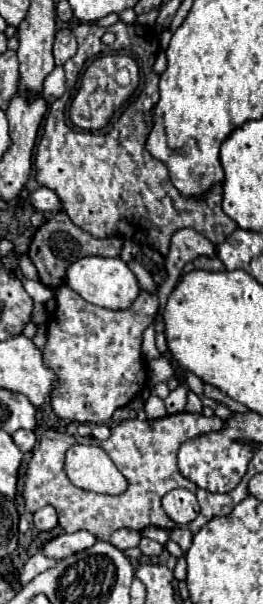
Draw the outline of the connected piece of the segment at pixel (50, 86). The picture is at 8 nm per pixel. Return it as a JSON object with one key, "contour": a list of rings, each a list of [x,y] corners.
{"contour":[[[55,67],[53,73],[49,73],[43,83],[43,97],[47,99],[47,103],[53,103],[63,93],[65,93],[65,73],[63,67]]]}

